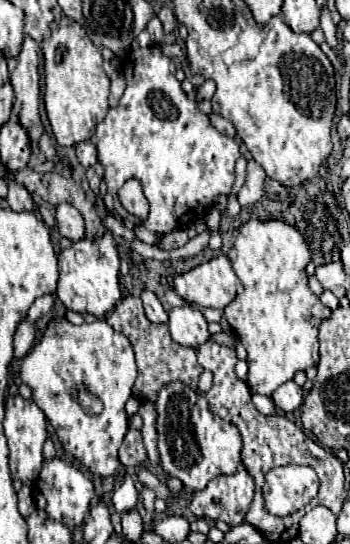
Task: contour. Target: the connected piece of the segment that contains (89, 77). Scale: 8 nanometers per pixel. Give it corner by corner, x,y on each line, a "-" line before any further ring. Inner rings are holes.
61,16
59,20
51,22
51,34
41,42
41,50
45,56
45,94
43,94
43,102
45,102
45,110
47,110
47,118
51,122
55,140
59,146
77,146
79,142
89,140
95,134
95,126
105,118
109,104
109,76
103,70
103,56
99,52
99,48
91,42
91,38
87,36
87,32
83,30
81,24
77,24
75,20

